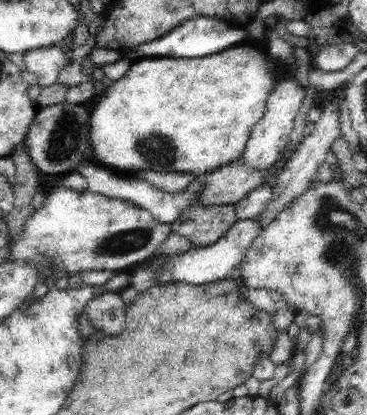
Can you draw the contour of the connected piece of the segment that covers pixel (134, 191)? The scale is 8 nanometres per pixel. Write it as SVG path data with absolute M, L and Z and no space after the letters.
M85 157L80 161L80 165L76 165L76 172L82 174L88 182L88 189L91 192L108 196L109 198L116 198L121 200L128 200L135 203L142 209L148 210L160 223L171 224L178 219L179 215L188 208L192 201L198 199L200 191L204 189L204 182L200 182L198 177L190 182L190 185L184 191L178 193L168 193L154 187L151 183L142 181L138 178L122 179L121 176L116 176L103 165L94 165Z

